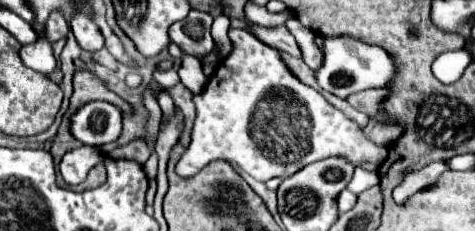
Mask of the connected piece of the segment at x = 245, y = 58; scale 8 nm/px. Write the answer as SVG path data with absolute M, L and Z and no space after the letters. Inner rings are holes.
M230 28L230 40L234 44L234 52L214 68L206 88L194 96L196 118L192 128L192 142L176 164L178 176L192 178L214 160L226 160L230 164L236 164L260 182L268 182L274 176L292 176L306 164L330 158L334 154L344 154L354 166L358 166L360 162L382 164L386 160L388 146L374 144L354 120L346 118L318 90L300 82L284 64L276 48L262 44L254 34L240 28Z

